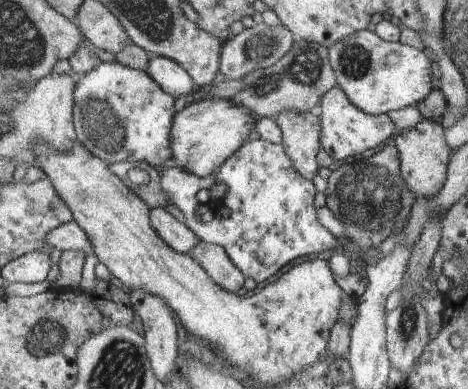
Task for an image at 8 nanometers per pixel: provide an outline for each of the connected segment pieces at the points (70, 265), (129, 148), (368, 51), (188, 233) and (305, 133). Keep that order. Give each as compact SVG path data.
M49 249L48 254L51 266L59 265L60 267L60 277L56 282L56 287L79 290L81 280L85 277L87 252L85 250L61 252Z
M118 61L101 62L91 72L77 76L74 95L79 142L108 163L143 162L160 168L173 157L171 130L177 113L175 96L168 94L146 71Z
M369 30L337 42L329 49L329 62L339 88L355 106L371 115L419 105L431 92L431 62L427 56L399 42L384 42Z
M162 207L151 209L151 224L165 242L181 253L190 254L191 250L201 242L201 238L193 232L187 223L181 222L169 210Z
M317 111L307 112L283 112L275 122L281 128L283 134L283 146L291 160L295 164L299 174L303 177L313 180L320 173L319 162L317 162L317 154L321 150L321 130L322 122Z

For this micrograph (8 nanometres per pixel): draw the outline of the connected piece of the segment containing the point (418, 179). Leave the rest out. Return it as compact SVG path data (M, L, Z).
M423 118L416 126L395 137L394 146L399 150L399 174L419 198L431 198L439 193L446 181L446 169L451 151L443 138L444 128L438 120Z

